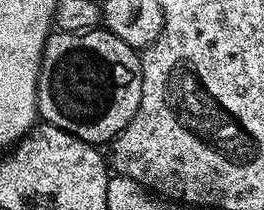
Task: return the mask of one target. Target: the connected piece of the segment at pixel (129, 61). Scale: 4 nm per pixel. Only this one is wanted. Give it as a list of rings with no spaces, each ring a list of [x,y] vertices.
[[[104,27],[90,32],[54,31],[45,44],[41,59],[41,73],[37,83],[37,110],[40,119],[47,124],[67,130],[74,138],[91,146],[108,145],[131,122],[135,110],[141,104],[143,78],[138,49],[127,46],[115,34]]]

